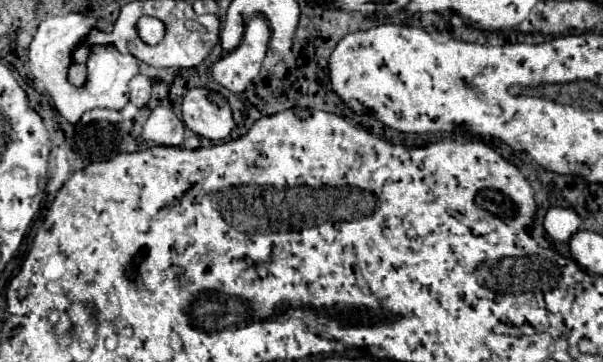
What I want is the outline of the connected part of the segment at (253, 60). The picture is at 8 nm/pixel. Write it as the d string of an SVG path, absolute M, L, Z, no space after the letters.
M252 17L248 23L246 23L246 31L244 31L244 39L242 39L242 45L238 45L234 51L230 51L226 57L218 59L214 65L212 65L212 79L226 87L228 91L232 93L242 93L250 81L260 73L260 67L262 67L262 59L268 51L268 41L270 41L270 27L268 27L268 21L264 17Z

